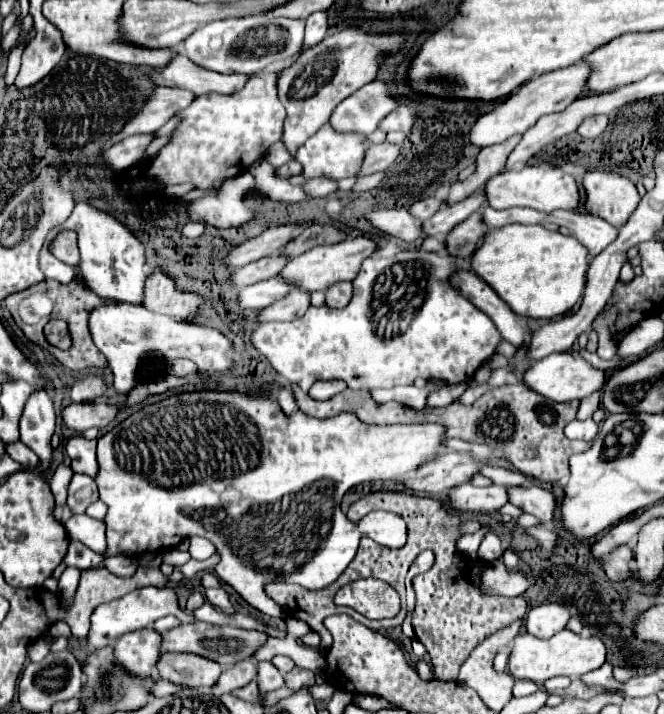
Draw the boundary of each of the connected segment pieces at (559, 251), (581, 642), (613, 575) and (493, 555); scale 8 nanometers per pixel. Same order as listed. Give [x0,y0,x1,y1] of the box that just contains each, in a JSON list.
[[472,225,588,319],[508,631,606,685],[602,547,634,581],[478,533,502,561]]

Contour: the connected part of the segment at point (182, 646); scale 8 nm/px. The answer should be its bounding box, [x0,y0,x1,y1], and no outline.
[160,621,268,665]

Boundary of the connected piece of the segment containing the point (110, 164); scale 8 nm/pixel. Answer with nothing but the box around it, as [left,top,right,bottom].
[102,135,152,171]

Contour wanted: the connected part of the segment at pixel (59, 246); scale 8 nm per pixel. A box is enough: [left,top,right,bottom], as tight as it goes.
[50,231,80,265]

